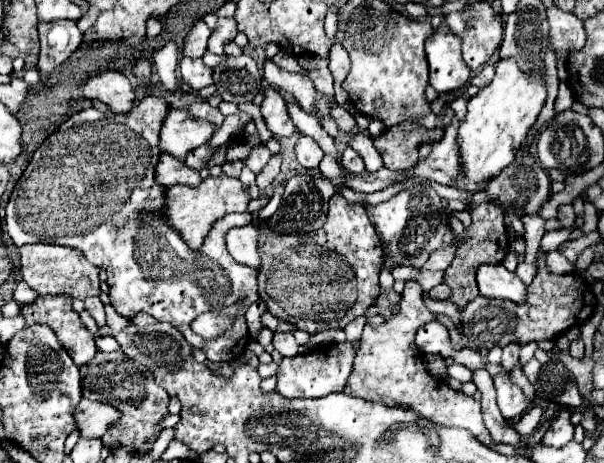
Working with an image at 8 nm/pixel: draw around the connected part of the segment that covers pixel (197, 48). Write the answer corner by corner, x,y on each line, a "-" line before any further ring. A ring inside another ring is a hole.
200,19
200,21
196,21
196,25
192,27
192,31
186,35
186,39
184,39
184,47
182,47
182,53
186,55
186,57
192,57
192,59
198,59
198,57
202,57
204,55
204,51
206,51
206,43
208,43
208,37
210,37
210,29
208,29
208,25

